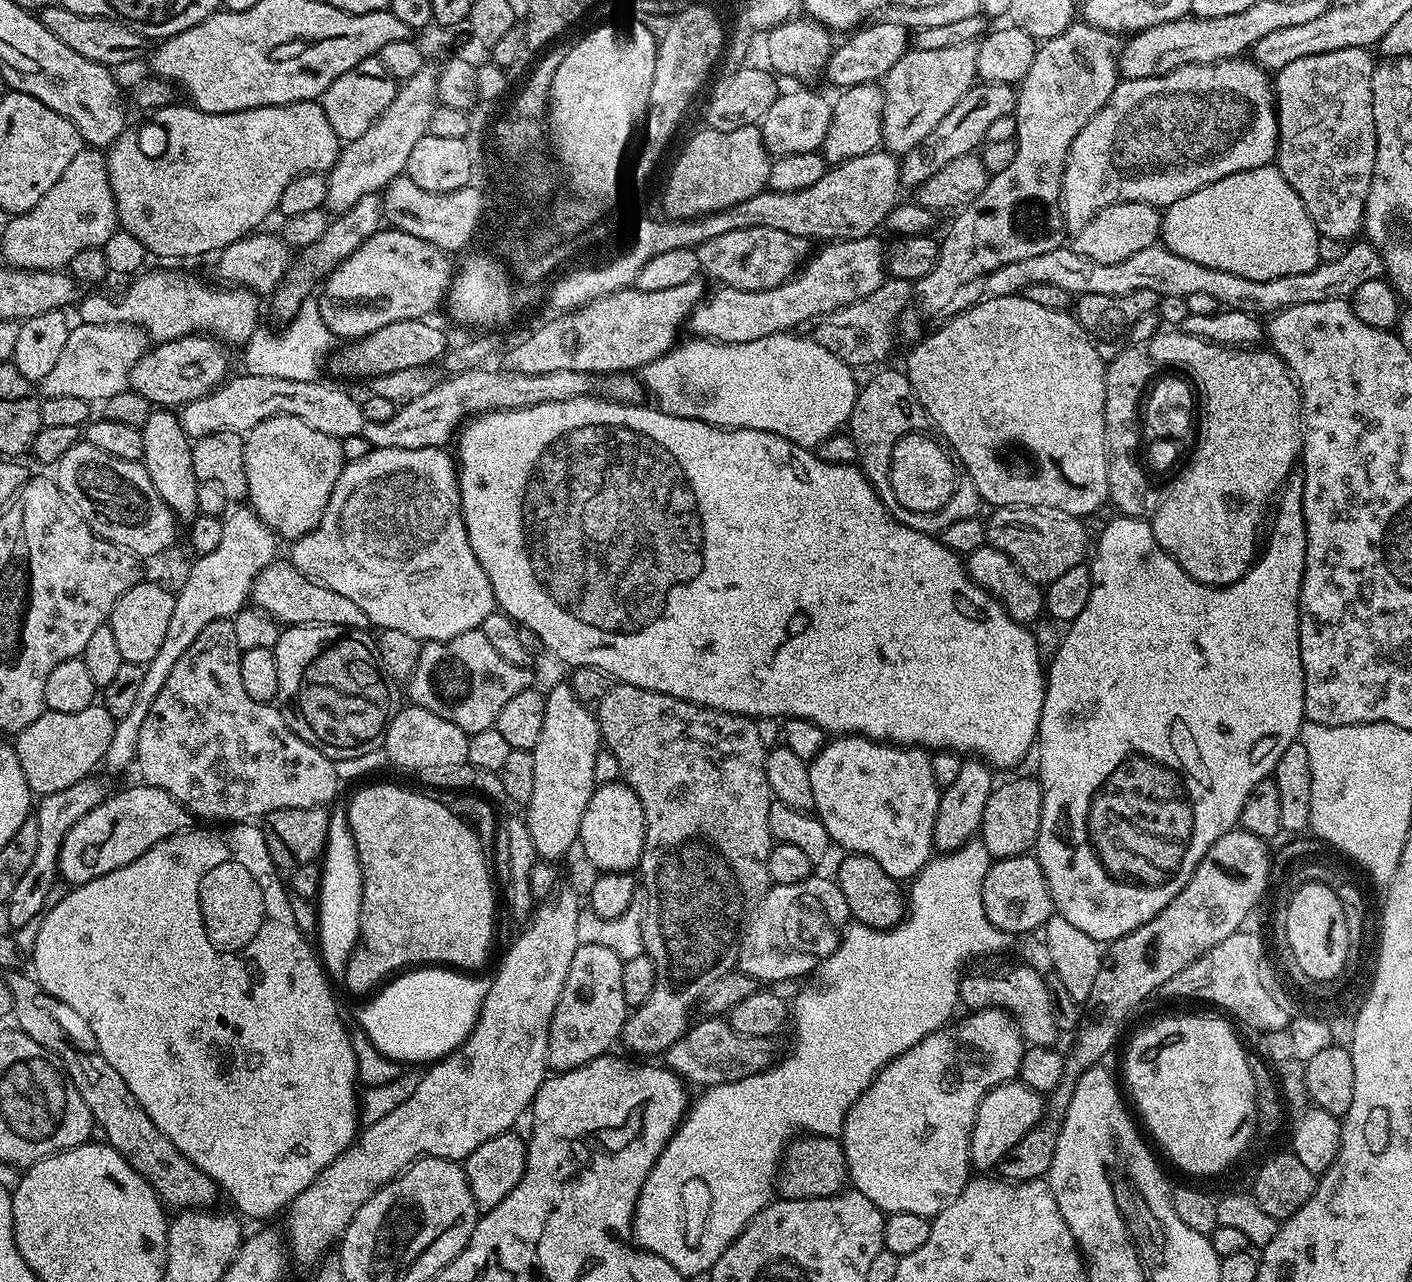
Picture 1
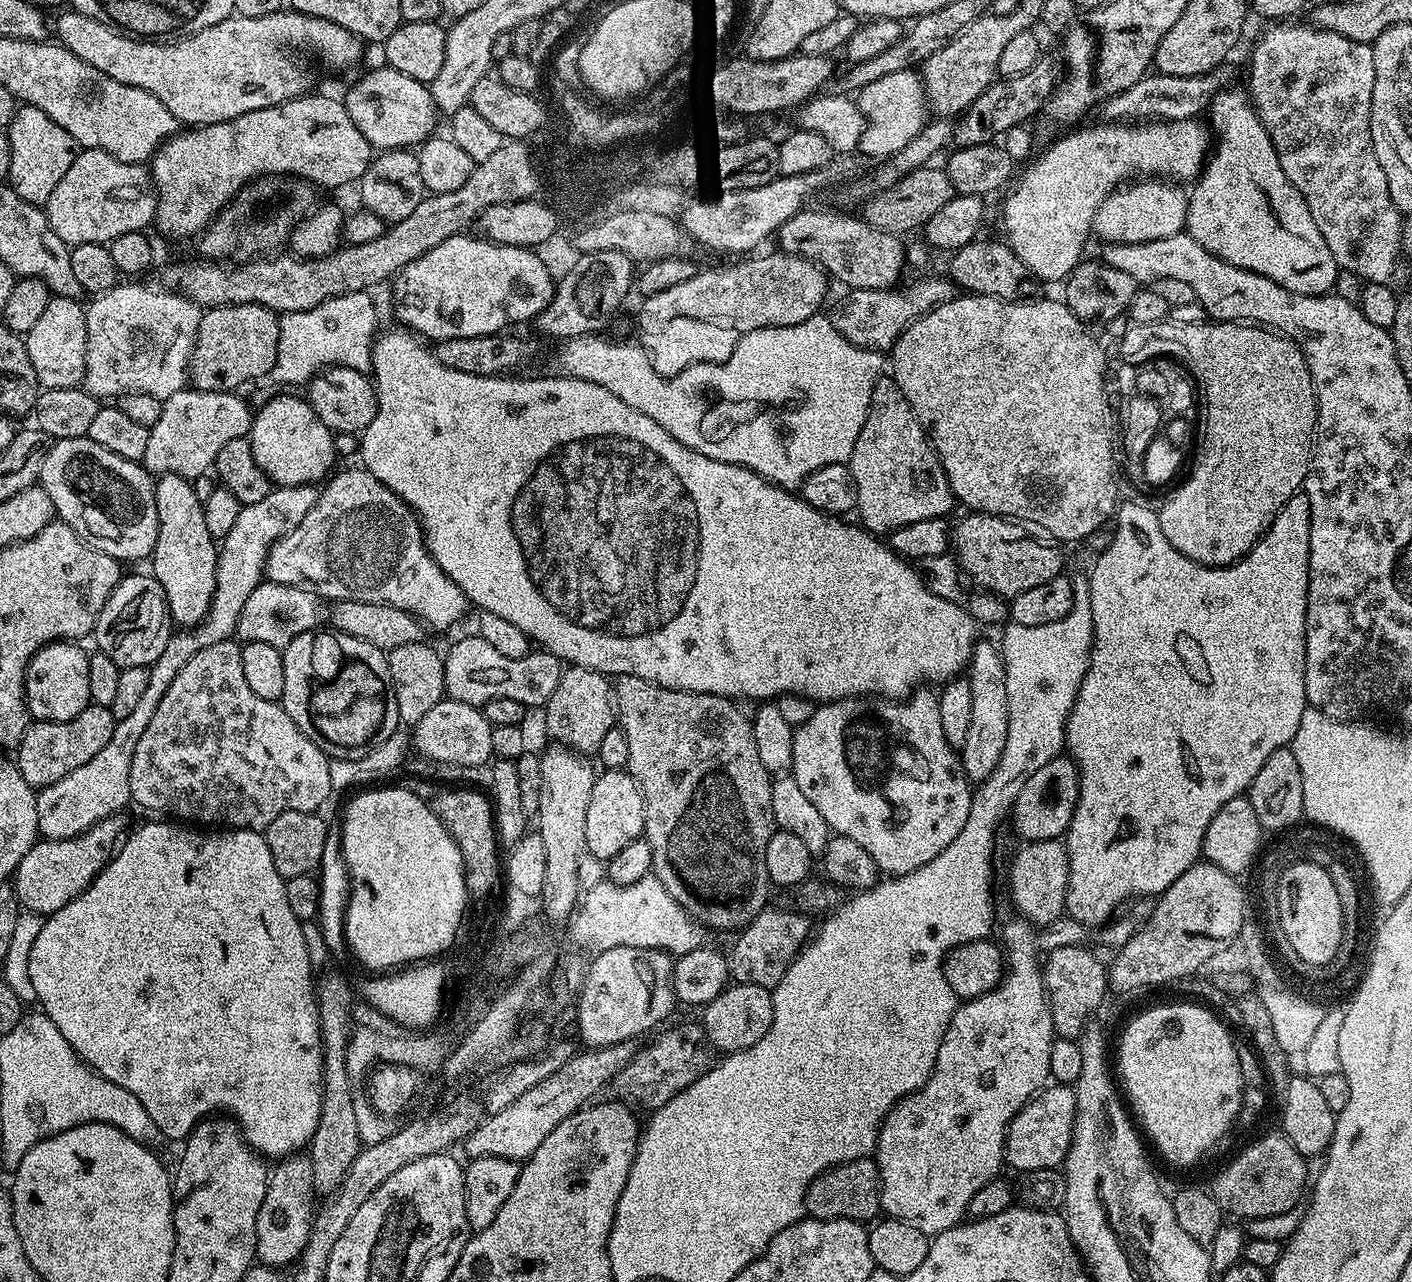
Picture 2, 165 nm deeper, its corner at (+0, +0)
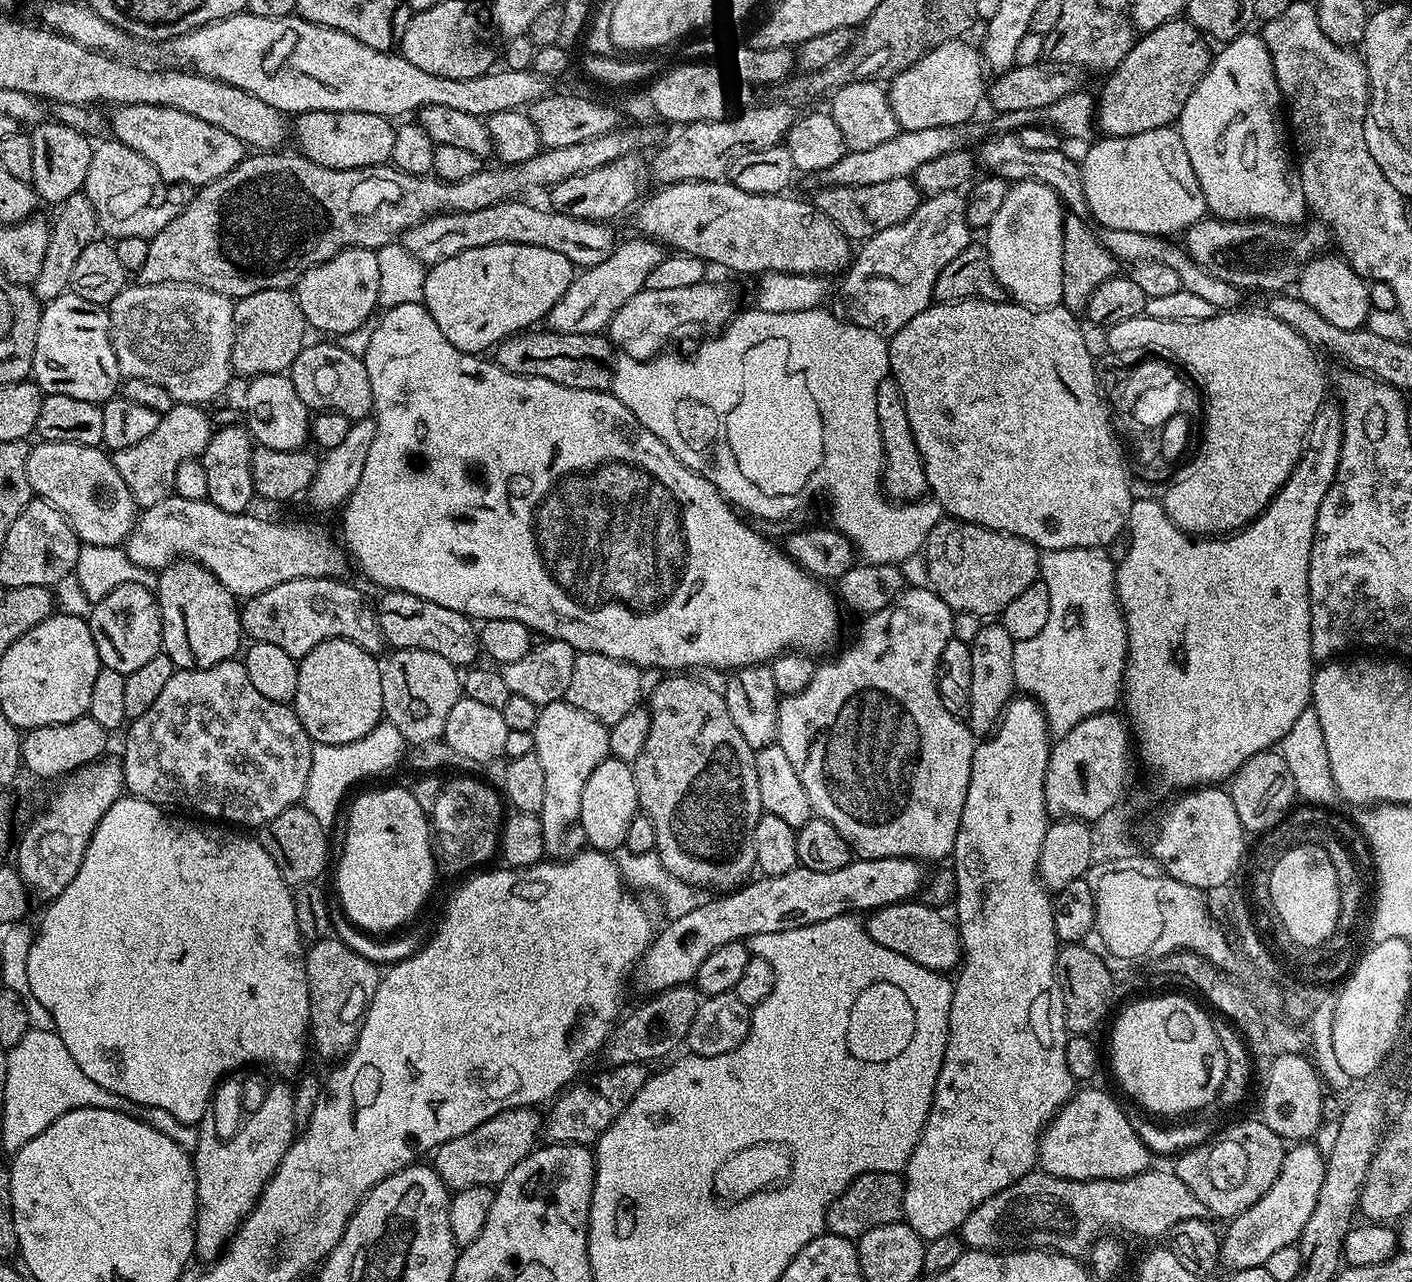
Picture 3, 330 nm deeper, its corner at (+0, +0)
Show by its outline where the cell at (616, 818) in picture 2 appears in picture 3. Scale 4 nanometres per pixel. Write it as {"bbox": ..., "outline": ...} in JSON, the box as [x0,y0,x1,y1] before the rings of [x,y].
{"bbox":[578,758,638,854],"outline":[[[615,758],[602,761],[594,770],[594,774],[586,778],[586,787],[582,790],[578,824],[585,830],[589,845],[597,852],[609,854],[616,848],[623,848],[626,830],[630,830],[630,822],[636,815],[638,801],[632,765]]]}

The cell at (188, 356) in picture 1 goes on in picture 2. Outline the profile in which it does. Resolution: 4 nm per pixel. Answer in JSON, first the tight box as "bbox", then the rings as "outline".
{"bbox":[190,305,281,393],"outline":[[[218,305],[200,317],[190,365],[191,387],[199,392],[235,393],[243,384],[269,375],[278,356],[281,317],[266,305]]]}

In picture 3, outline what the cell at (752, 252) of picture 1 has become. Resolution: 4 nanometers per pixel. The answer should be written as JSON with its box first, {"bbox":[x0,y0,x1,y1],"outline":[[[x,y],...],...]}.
{"bbox":[402,198,618,269],"outline":[[[515,198],[504,200],[500,204],[490,205],[485,209],[473,212],[443,212],[429,216],[427,220],[418,222],[405,230],[402,245],[418,263],[431,266],[446,258],[454,258],[454,254],[462,254],[462,250],[474,250],[478,246],[494,246],[495,244],[525,244],[526,246],[546,246],[546,250],[554,250],[557,254],[566,254],[574,266],[581,269],[592,268],[598,262],[610,258],[616,249],[618,237],[611,232],[607,223],[599,220],[579,220],[561,212],[553,212],[551,207],[535,208],[527,204],[527,199]]]}

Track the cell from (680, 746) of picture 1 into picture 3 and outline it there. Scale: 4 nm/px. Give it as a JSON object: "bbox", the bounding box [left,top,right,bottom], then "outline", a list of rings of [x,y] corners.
{"bbox":[632,674,764,894],"outline":[[[692,674],[665,676],[668,677],[658,681],[652,693],[646,696],[650,734],[646,734],[646,746],[642,746],[642,754],[638,754],[632,765],[636,799],[643,815],[654,822],[655,852],[674,878],[680,878],[697,890],[713,888],[716,894],[731,892],[757,871],[754,826],[758,826],[764,807],[762,794],[758,794],[756,752],[746,738],[742,738],[738,726],[734,726],[721,689],[710,687],[702,678],[695,680]]]}

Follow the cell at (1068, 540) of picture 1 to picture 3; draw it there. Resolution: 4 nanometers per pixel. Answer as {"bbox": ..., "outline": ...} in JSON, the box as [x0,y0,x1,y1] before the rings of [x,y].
{"bbox":[923,518,1041,618],"outline":[[[941,518],[930,530],[923,556],[932,591],[949,604],[953,613],[969,612],[981,618],[1003,612],[1040,575],[1041,553],[1035,544],[955,518]]]}

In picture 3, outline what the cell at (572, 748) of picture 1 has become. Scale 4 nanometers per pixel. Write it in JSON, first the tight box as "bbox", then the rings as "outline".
{"bbox":[563,652,641,726],"outline":[[[577,652],[574,674],[570,674],[570,686],[566,686],[563,699],[567,700],[570,706],[578,706],[578,710],[586,710],[586,714],[610,726],[618,722],[618,718],[630,714],[630,710],[634,710],[641,703],[640,676],[641,669],[634,664],[610,658],[606,654]]]}

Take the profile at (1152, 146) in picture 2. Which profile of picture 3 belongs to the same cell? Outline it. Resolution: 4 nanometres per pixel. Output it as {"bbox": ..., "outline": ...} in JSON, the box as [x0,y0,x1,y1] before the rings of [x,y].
{"bbox":[986,180,1062,308],"outline":[[[1018,180],[1009,187],[994,222],[986,229],[988,261],[994,270],[994,278],[1004,287],[1005,293],[1015,303],[1026,308],[1054,308],[1062,298],[1062,201],[1050,190],[1050,186],[1036,180]]]}

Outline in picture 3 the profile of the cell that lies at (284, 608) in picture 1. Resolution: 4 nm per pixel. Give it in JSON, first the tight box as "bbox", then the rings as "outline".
{"bbox":[374,590,482,666],"outline":[[[388,590],[381,596],[384,597],[375,601],[374,607],[384,643],[389,649],[430,650],[430,654],[438,654],[446,658],[446,662],[457,666],[477,663],[476,655],[479,657],[482,652],[480,634],[469,617],[458,614],[458,610],[446,610],[446,606],[438,606],[438,602],[423,600],[409,592]]]}

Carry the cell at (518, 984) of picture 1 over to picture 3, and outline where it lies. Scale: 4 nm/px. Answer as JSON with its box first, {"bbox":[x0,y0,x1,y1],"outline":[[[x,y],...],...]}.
{"bbox":[531,698,610,853],"outline":[[[563,698],[540,708],[531,734],[534,738],[534,751],[538,762],[542,762],[542,775],[546,782],[546,795],[538,814],[542,822],[545,853],[559,853],[564,832],[579,821],[586,778],[590,778],[597,766],[610,756],[608,730],[609,725],[586,714],[586,710],[578,710],[578,706],[570,706]]]}

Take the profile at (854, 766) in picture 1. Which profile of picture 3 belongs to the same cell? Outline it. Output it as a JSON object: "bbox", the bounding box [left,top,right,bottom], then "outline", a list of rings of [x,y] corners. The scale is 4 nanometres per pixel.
{"bbox":[776,587,978,862],"outline":[[[905,587],[885,608],[878,610],[873,616],[863,617],[859,621],[860,629],[857,630],[852,645],[842,649],[837,656],[829,655],[827,657],[829,660],[825,664],[817,663],[814,678],[810,678],[810,686],[806,686],[802,694],[783,697],[778,706],[776,738],[783,752],[790,758],[794,770],[798,770],[798,778],[802,778],[802,786],[806,790],[806,798],[810,798],[813,813],[819,819],[830,822],[830,826],[834,826],[834,830],[838,830],[838,834],[846,838],[853,853],[861,860],[910,858],[921,862],[947,861],[958,838],[958,826],[962,822],[962,806],[966,806],[966,790],[970,786],[970,766],[974,762],[978,740],[961,717],[950,714],[950,710],[942,706],[942,698],[936,689],[936,668],[940,665],[940,655],[942,650],[946,650],[946,642],[953,639],[954,613],[949,604],[938,593],[933,592],[931,587],[923,587]]]}

